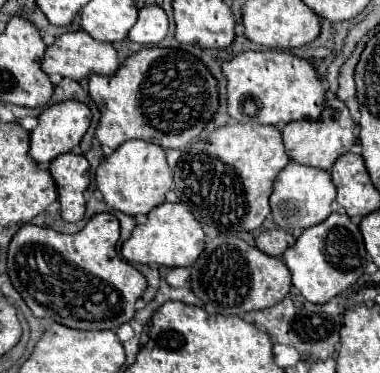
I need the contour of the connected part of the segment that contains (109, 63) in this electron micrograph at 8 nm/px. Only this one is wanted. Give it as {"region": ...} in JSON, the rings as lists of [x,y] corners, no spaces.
{"region":[[[85,31],[63,33],[61,37],[57,37],[53,41],[53,45],[49,45],[45,49],[45,57],[41,61],[41,69],[47,75],[61,75],[61,77],[69,77],[69,79],[75,79],[75,81],[81,81],[81,79],[85,79],[87,75],[93,75],[93,73],[113,75],[117,67],[119,67],[119,61],[117,61],[117,53],[115,53],[113,45],[95,41]]]}

